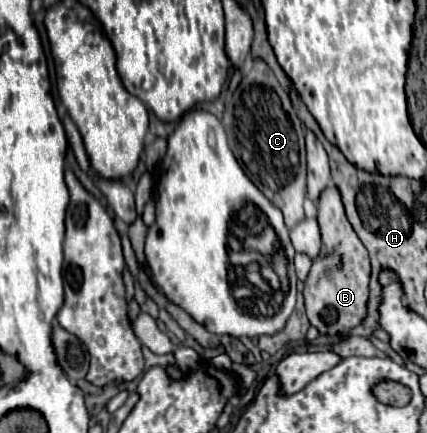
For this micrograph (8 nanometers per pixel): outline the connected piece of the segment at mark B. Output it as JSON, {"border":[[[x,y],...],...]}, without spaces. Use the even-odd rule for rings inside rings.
{"border":[[[327,187],[319,197],[319,227],[323,237],[321,255],[313,261],[309,277],[305,281],[305,309],[307,319],[321,335],[337,335],[351,331],[353,327],[361,325],[367,317],[367,301],[369,301],[369,279],[371,279],[371,265],[369,255],[359,237],[355,235],[353,227],[349,225],[343,203],[339,199],[339,191],[335,187]],[[325,269],[333,271],[333,279],[325,277]]]}

